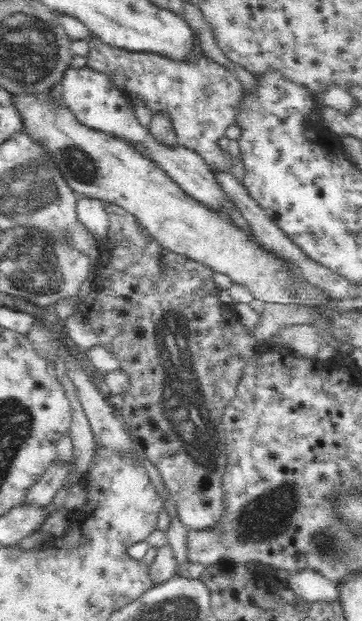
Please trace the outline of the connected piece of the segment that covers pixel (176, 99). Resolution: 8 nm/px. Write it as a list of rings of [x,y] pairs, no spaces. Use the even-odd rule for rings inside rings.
[[[190,26],[190,29],[192,29],[193,42],[189,47],[189,54],[184,59],[174,59],[154,51],[130,51],[112,47],[104,43],[100,36],[96,36],[89,30],[88,45],[90,52],[86,56],[87,66],[109,75],[118,83],[118,87],[121,87],[122,91],[139,94],[152,107],[152,111],[166,111],[174,122],[174,130],[177,132],[179,144],[197,151],[210,167],[229,170],[232,157],[228,161],[228,157],[226,157],[228,152],[220,149],[218,140],[225,136],[224,134],[226,134],[226,129],[229,126],[235,124],[235,117],[238,113],[238,98],[240,98],[240,91],[243,86],[229,67],[222,65],[216,59],[212,59],[210,55],[206,55],[206,51],[202,47],[200,33],[193,26]]]

